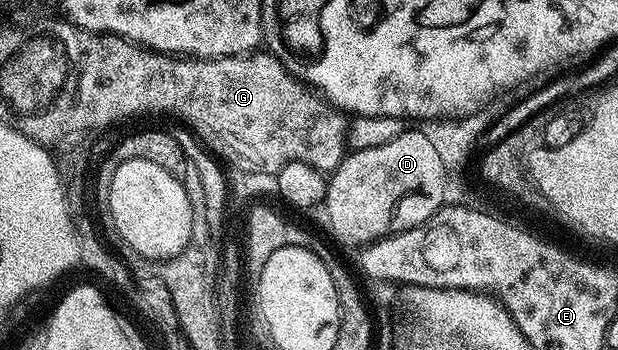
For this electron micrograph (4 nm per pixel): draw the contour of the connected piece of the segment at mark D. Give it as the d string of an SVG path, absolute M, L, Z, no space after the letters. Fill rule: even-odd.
M404 130L400 136L381 146L350 151L328 177L323 209L329 215L329 224L339 239L364 246L384 236L394 236L397 232L426 224L446 203L445 180L447 173L432 145L432 139L421 130Z

